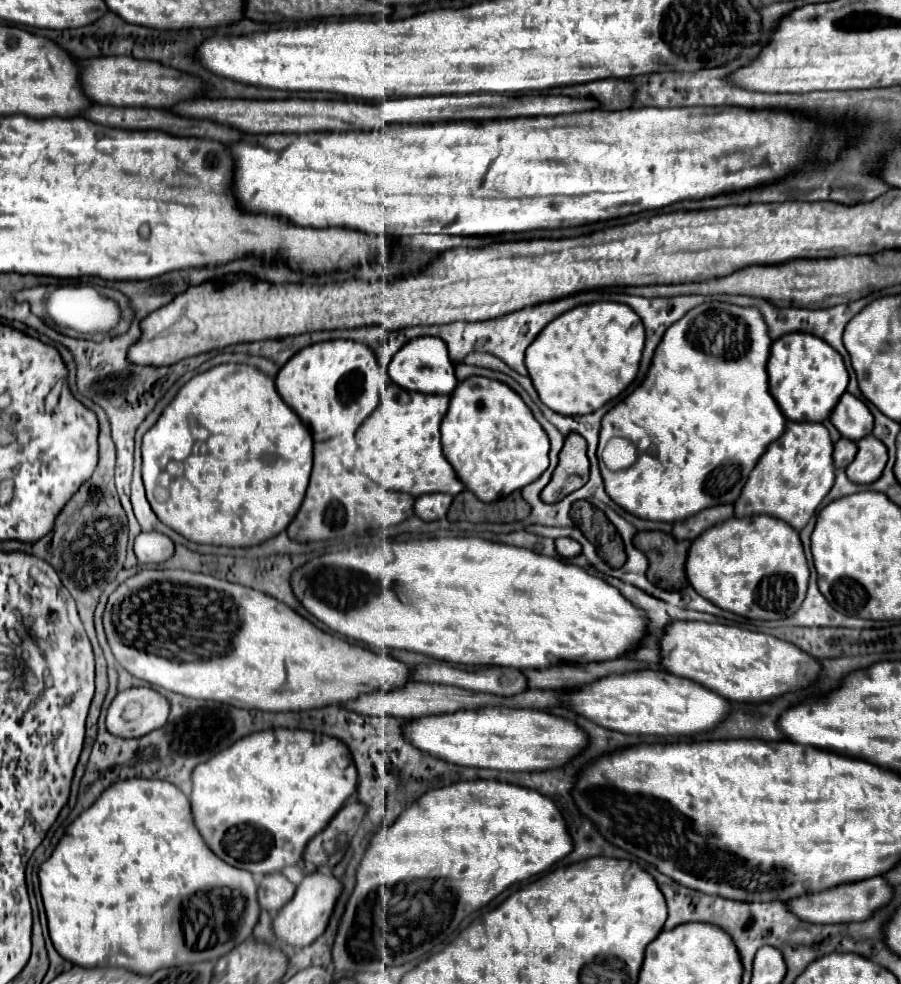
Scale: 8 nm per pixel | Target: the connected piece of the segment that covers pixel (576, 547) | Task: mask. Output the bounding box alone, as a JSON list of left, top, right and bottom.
[556,538,582,558]

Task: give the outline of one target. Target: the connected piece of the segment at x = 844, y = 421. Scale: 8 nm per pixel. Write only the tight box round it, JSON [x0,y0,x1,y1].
[830,392,874,442]

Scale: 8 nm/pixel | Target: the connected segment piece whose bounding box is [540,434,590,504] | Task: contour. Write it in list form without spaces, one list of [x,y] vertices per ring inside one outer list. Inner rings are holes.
[[[570,434],[560,452],[560,462],[552,474],[552,480],[542,490],[540,498],[546,504],[560,502],[570,492],[588,482],[590,462],[586,456],[586,440],[580,434]]]

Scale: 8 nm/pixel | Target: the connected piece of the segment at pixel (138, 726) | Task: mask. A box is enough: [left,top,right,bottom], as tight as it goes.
[106,688,170,738]

